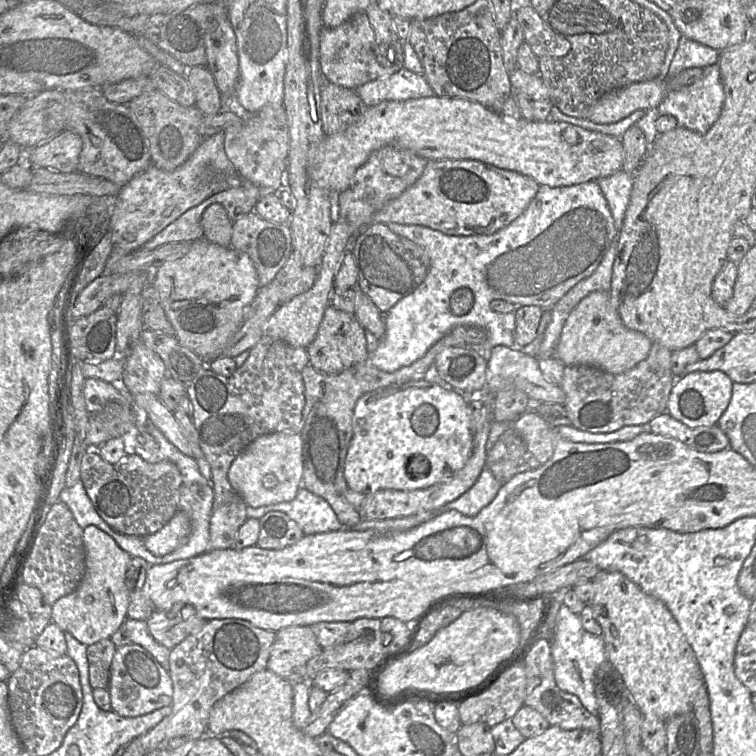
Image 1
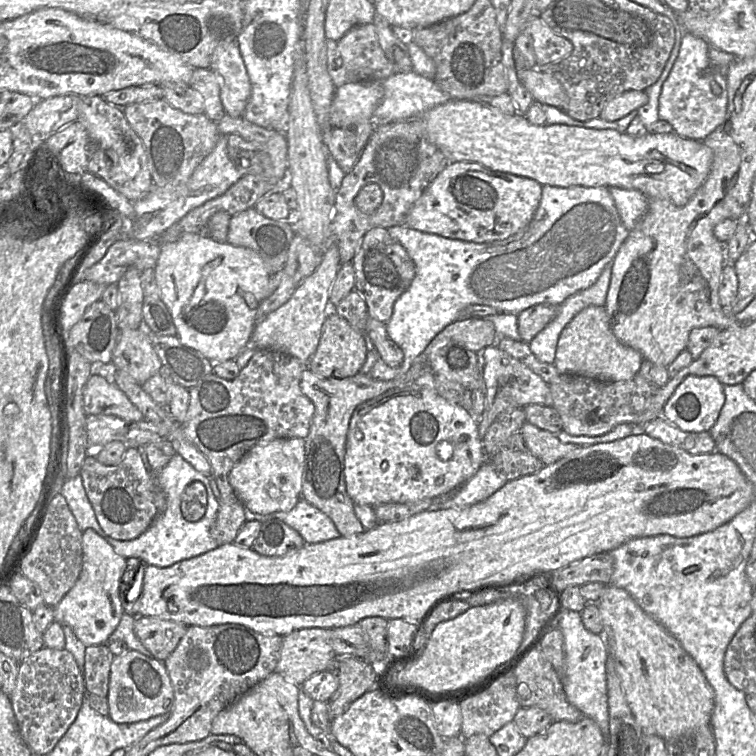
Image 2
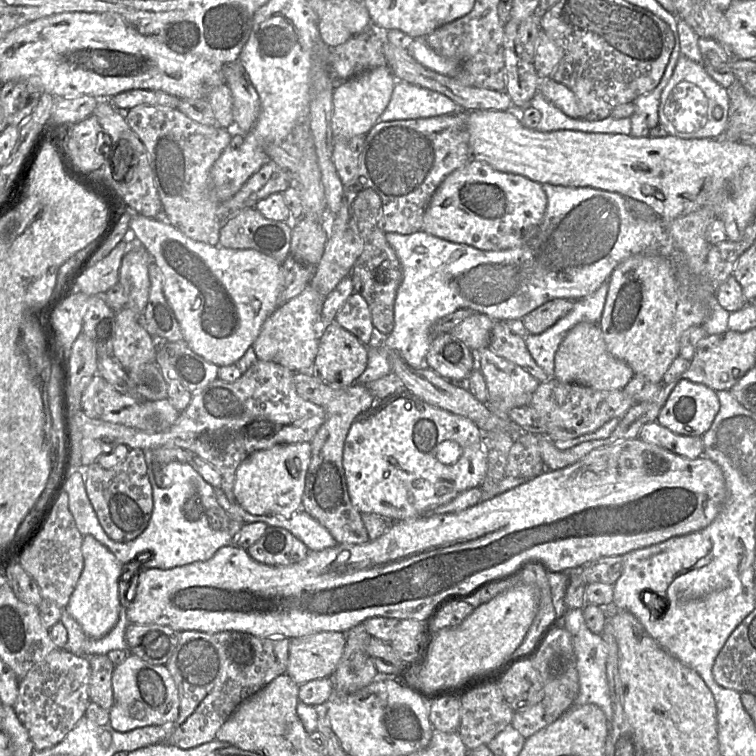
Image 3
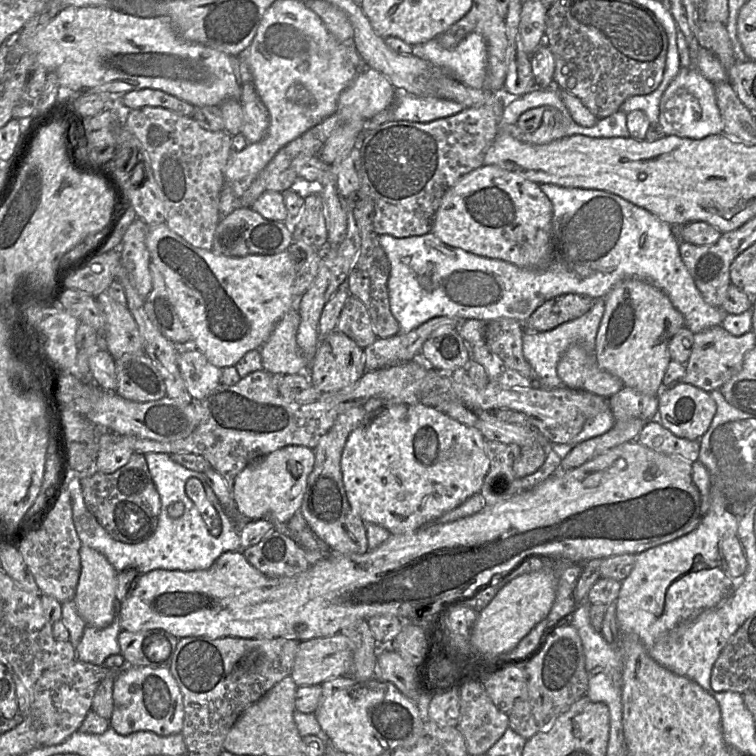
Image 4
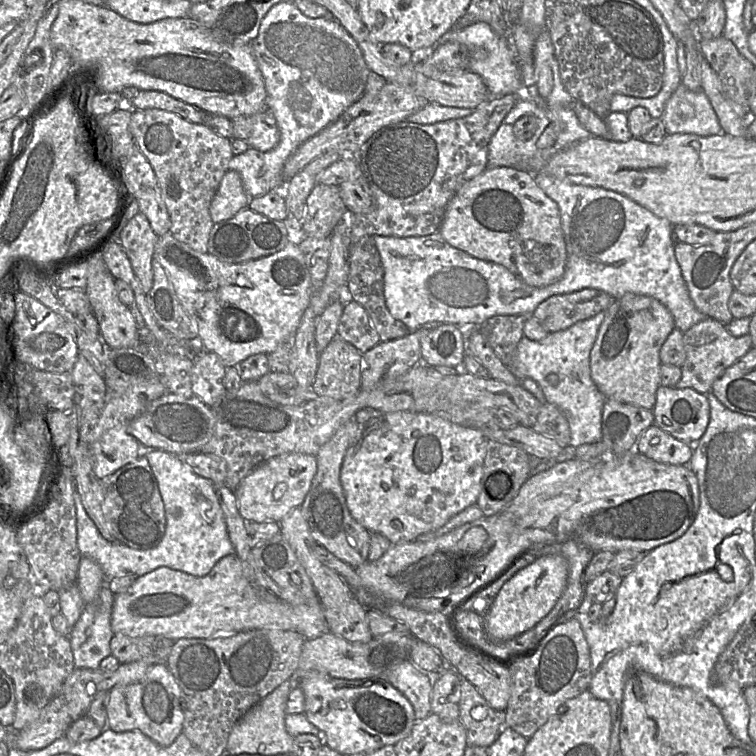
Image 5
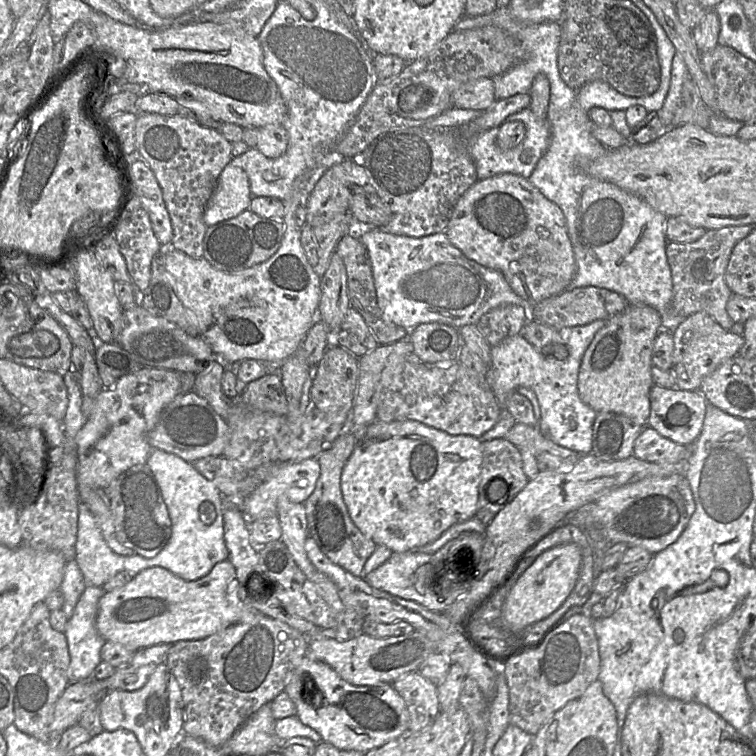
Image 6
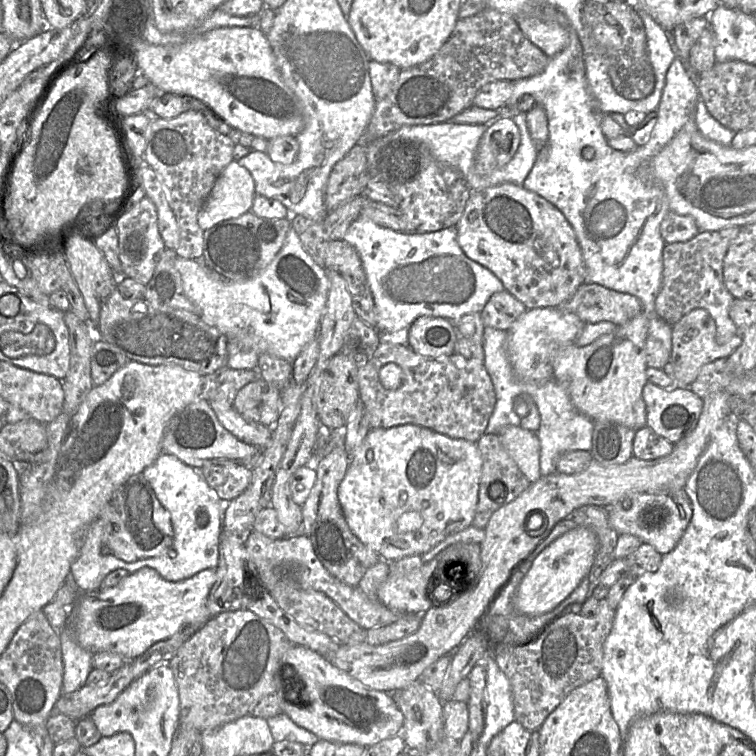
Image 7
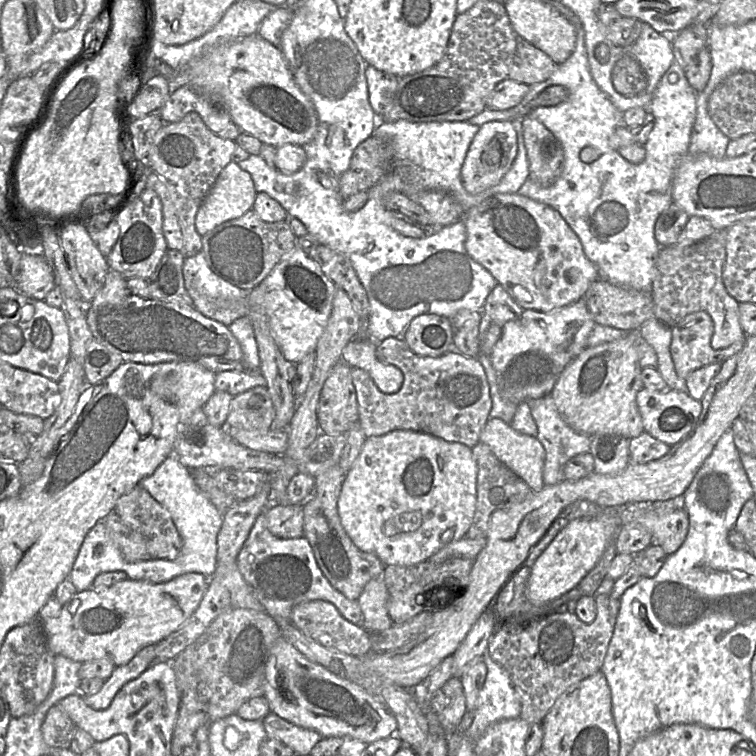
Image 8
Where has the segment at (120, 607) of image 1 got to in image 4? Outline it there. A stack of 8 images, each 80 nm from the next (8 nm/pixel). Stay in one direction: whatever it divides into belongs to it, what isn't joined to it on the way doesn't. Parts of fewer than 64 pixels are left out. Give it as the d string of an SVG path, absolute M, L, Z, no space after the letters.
M86 545L80 548L81 572L73 598L76 608L86 625L104 629L108 627L115 617L115 599L118 572L97 550Z

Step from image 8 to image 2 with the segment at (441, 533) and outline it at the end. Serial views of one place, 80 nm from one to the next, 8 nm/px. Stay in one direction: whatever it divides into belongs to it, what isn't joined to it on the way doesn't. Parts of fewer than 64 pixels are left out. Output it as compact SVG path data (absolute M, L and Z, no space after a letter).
M419 385L396 388L368 400L355 409L349 424L344 457L344 479L346 491L355 504L375 507L388 503L413 503L424 499L436 499L453 493L469 481L486 462L482 440L478 434L477 421L459 404L454 404L439 396L433 389Z

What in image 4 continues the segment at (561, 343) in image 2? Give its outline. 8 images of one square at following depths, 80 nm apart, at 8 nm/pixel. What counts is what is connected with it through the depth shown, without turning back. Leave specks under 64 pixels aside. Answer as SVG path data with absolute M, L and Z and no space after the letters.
M580 344L566 350L557 365L557 374L565 387L604 398L610 398L624 387L619 378L602 370L594 354Z

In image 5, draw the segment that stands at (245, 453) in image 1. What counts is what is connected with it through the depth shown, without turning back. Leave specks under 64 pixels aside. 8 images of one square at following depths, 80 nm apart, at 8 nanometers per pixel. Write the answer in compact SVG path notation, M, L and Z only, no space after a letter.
M286 453L262 462L235 490L241 516L246 522L280 522L293 508L302 505L316 472L317 459L314 455Z

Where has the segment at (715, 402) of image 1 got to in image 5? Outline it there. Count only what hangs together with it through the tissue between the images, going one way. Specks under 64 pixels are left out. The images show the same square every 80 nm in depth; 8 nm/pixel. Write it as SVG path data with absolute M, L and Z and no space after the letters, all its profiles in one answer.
M660 386L653 408L654 424L691 446L704 435L710 419L706 394L692 388Z

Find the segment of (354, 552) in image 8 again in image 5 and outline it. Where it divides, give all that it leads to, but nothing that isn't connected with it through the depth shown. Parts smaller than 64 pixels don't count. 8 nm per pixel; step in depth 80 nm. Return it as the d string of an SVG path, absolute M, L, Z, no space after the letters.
M354 420L345 422L319 449L317 472L301 505L301 511L314 540L354 569L368 560L370 532L351 516L340 482L340 469L346 451L359 439L361 427Z

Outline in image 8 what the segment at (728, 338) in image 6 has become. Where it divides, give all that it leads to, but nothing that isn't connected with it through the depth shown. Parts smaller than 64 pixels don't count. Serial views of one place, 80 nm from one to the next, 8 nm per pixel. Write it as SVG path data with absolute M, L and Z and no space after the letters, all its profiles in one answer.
M698 311L687 315L671 328L671 355L677 376L686 380L694 371L714 363L724 363L739 353L744 341L721 350L711 347L714 324L708 313Z

